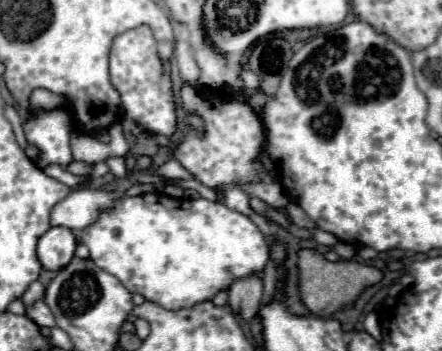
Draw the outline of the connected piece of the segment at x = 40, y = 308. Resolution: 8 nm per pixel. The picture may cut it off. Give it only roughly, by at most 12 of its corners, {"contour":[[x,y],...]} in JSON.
{"contour":[[43,301],[27,313],[41,327],[55,327],[55,317]]}

